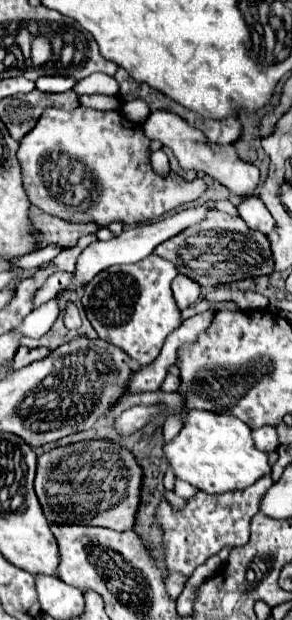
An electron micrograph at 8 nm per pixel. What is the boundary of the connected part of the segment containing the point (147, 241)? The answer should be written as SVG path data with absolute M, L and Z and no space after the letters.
M200 201L198 205L182 209L182 211L174 213L174 215L170 215L166 219L160 219L160 221L154 221L154 223L140 223L136 227L126 227L118 237L114 237L110 241L96 241L96 243L92 243L90 247L86 247L82 251L82 255L78 259L78 265L76 265L76 271L74 271L76 279L74 279L74 283L68 289L76 289L80 285L86 285L94 275L98 275L100 271L108 269L110 265L124 265L124 263L138 263L138 261L142 261L144 257L148 257L166 239L178 235L186 227L198 225L198 221L202 221L210 209L214 209L214 201Z

